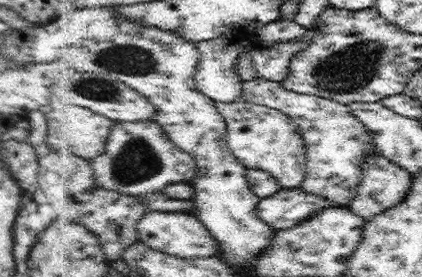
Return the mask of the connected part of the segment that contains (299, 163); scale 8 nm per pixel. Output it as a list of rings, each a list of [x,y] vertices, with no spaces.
[[[245,98],[236,102],[217,101],[229,124],[229,143],[242,164],[272,173],[285,188],[302,187],[309,176],[308,145],[302,128],[283,110],[264,106]]]

